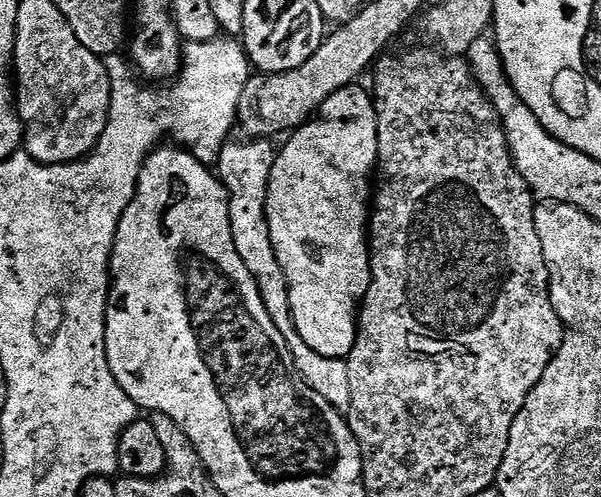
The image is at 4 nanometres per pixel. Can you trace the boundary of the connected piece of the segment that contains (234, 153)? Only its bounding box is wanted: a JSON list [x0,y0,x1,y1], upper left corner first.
[215,139,351,412]

